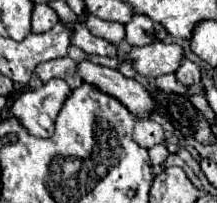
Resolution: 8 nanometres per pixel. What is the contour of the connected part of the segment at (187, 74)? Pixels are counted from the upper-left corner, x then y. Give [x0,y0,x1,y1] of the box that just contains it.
[177,59,201,89]

